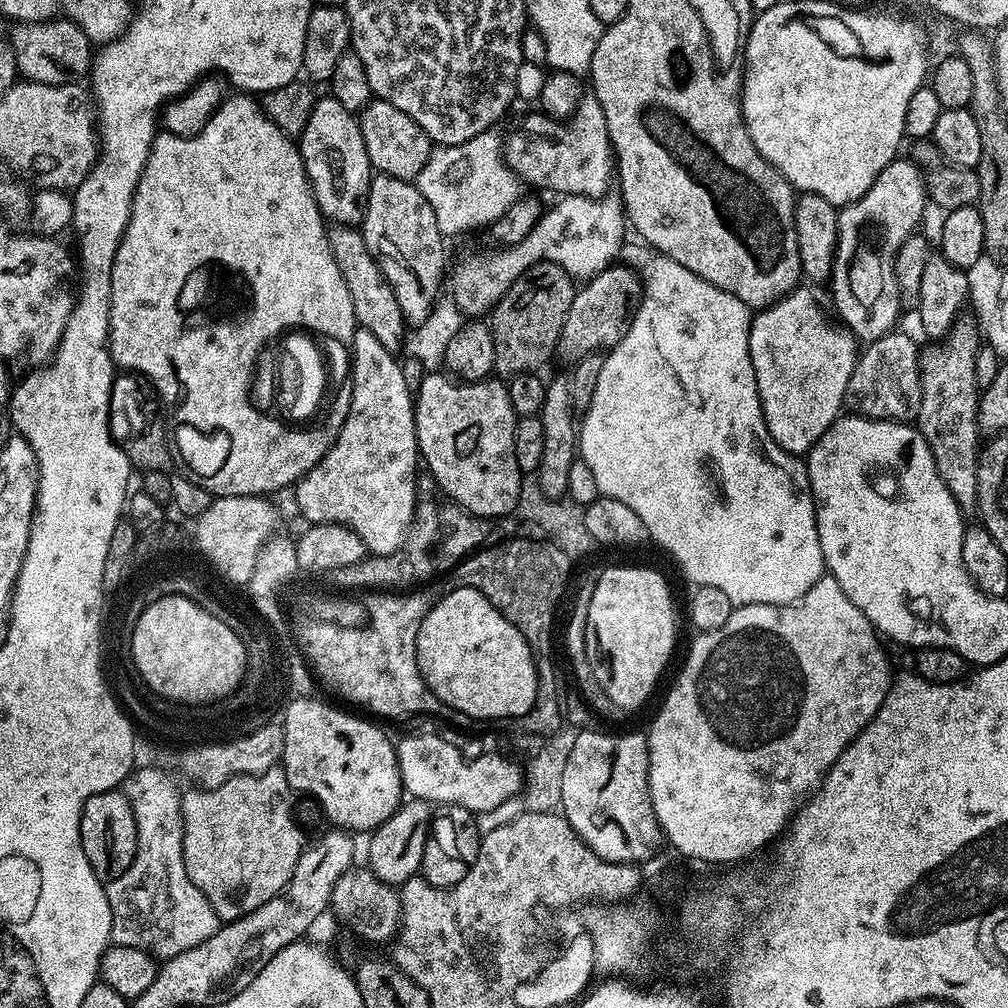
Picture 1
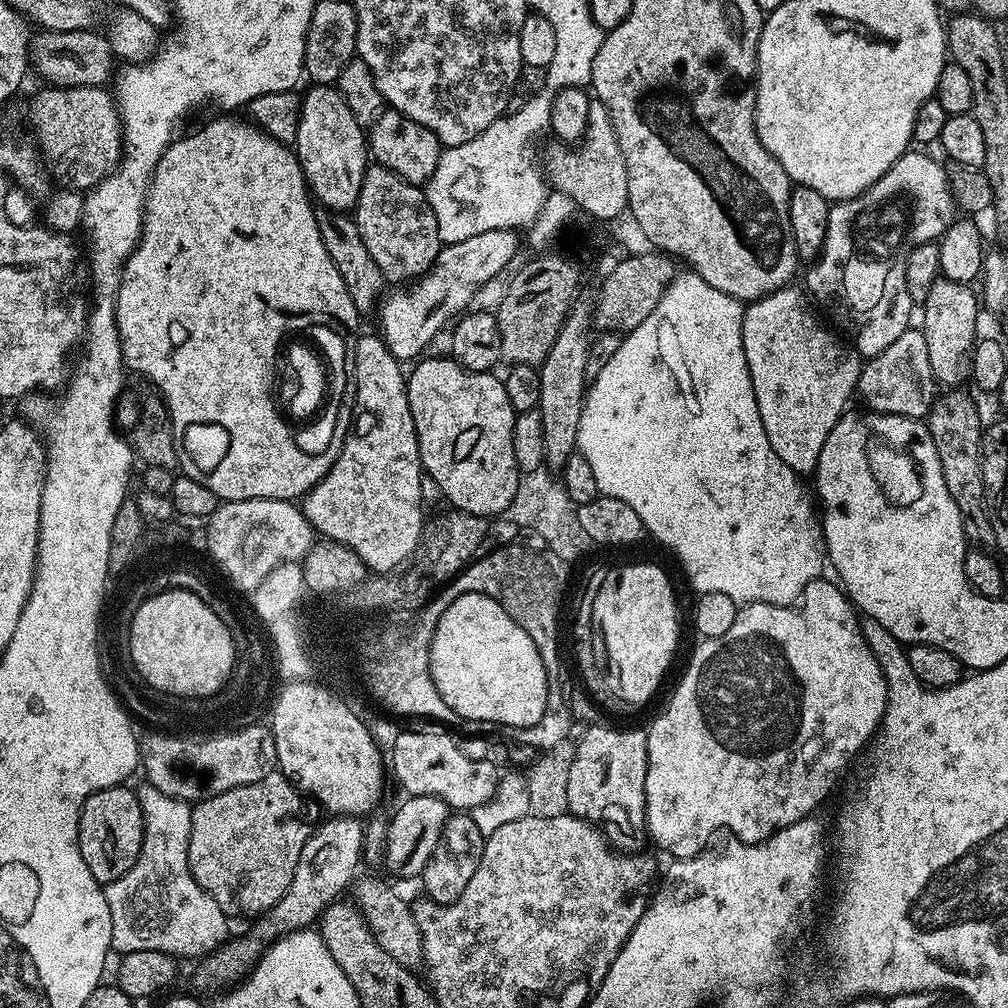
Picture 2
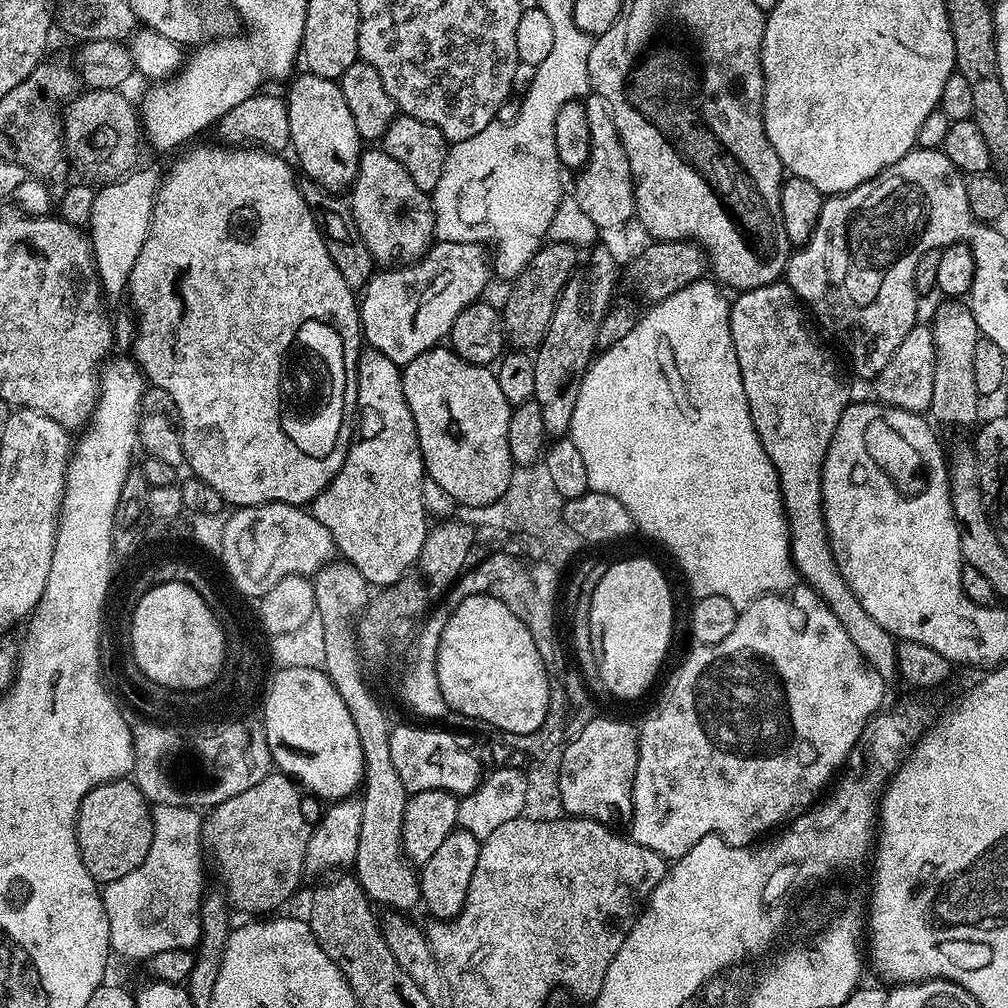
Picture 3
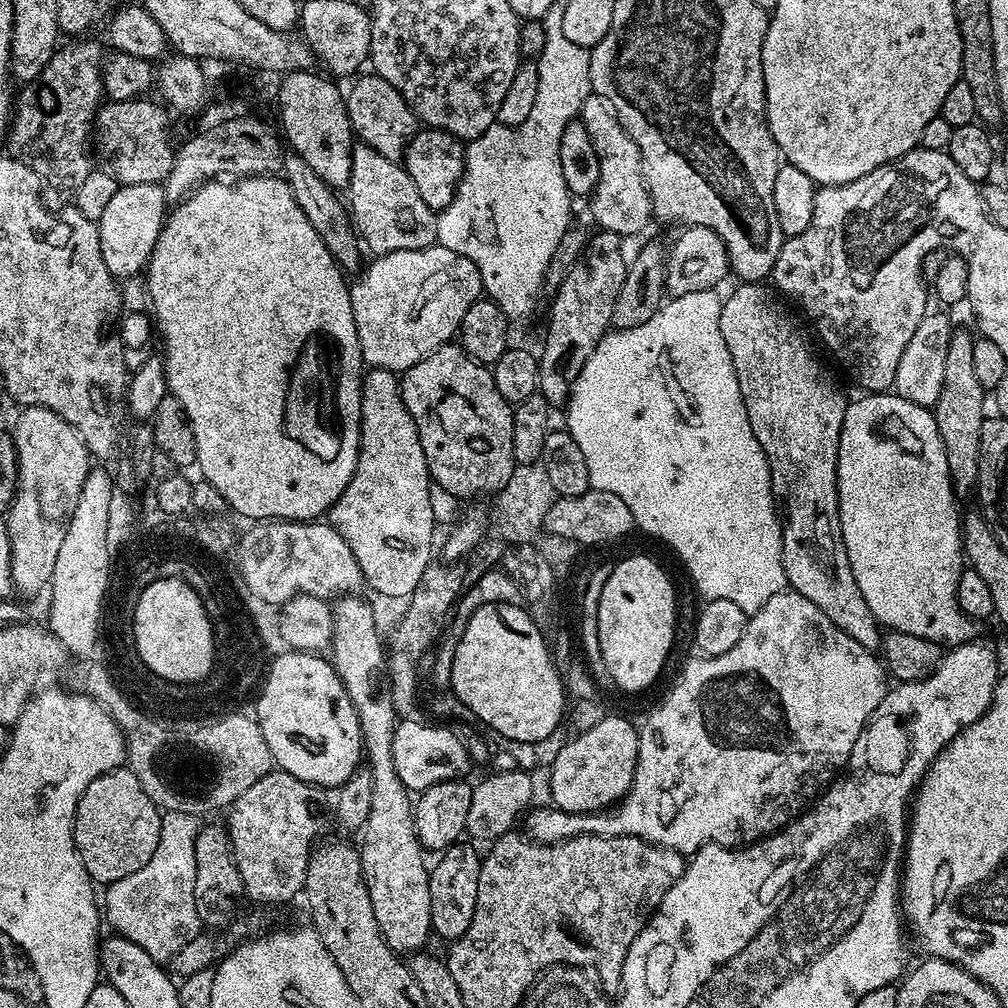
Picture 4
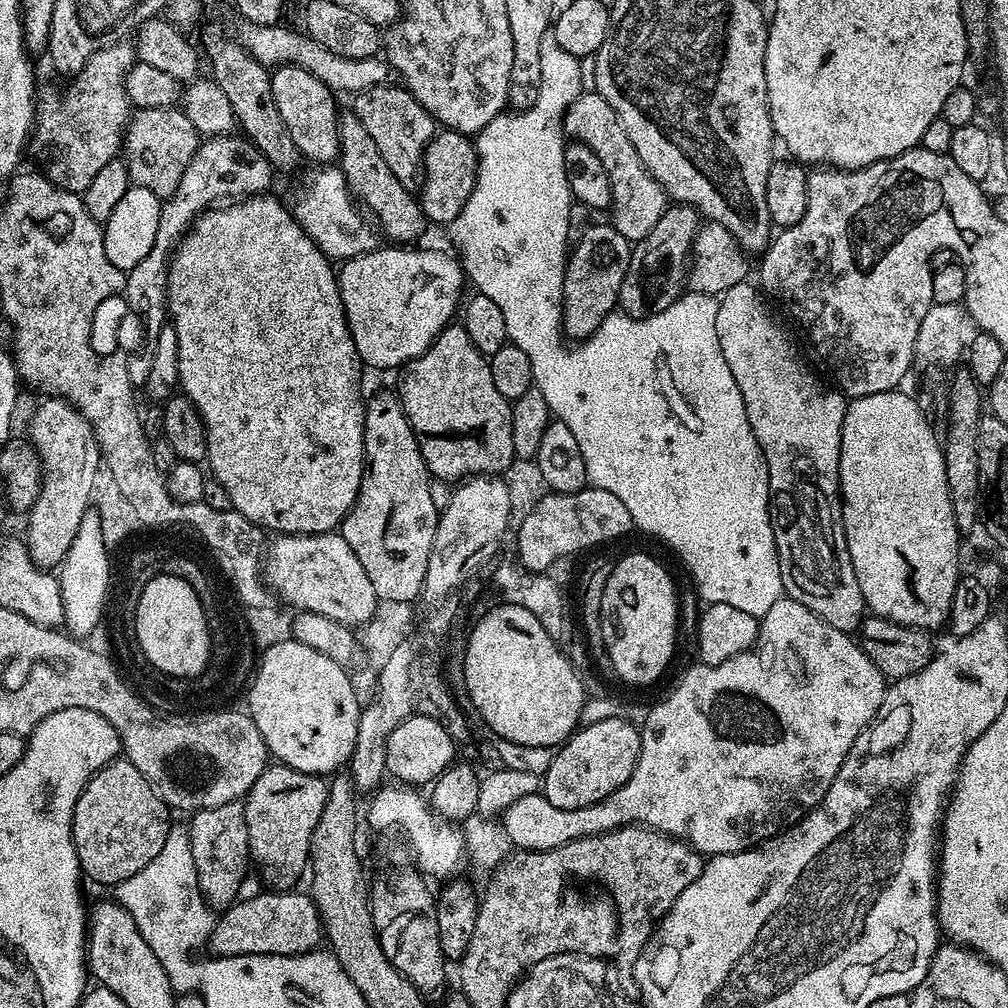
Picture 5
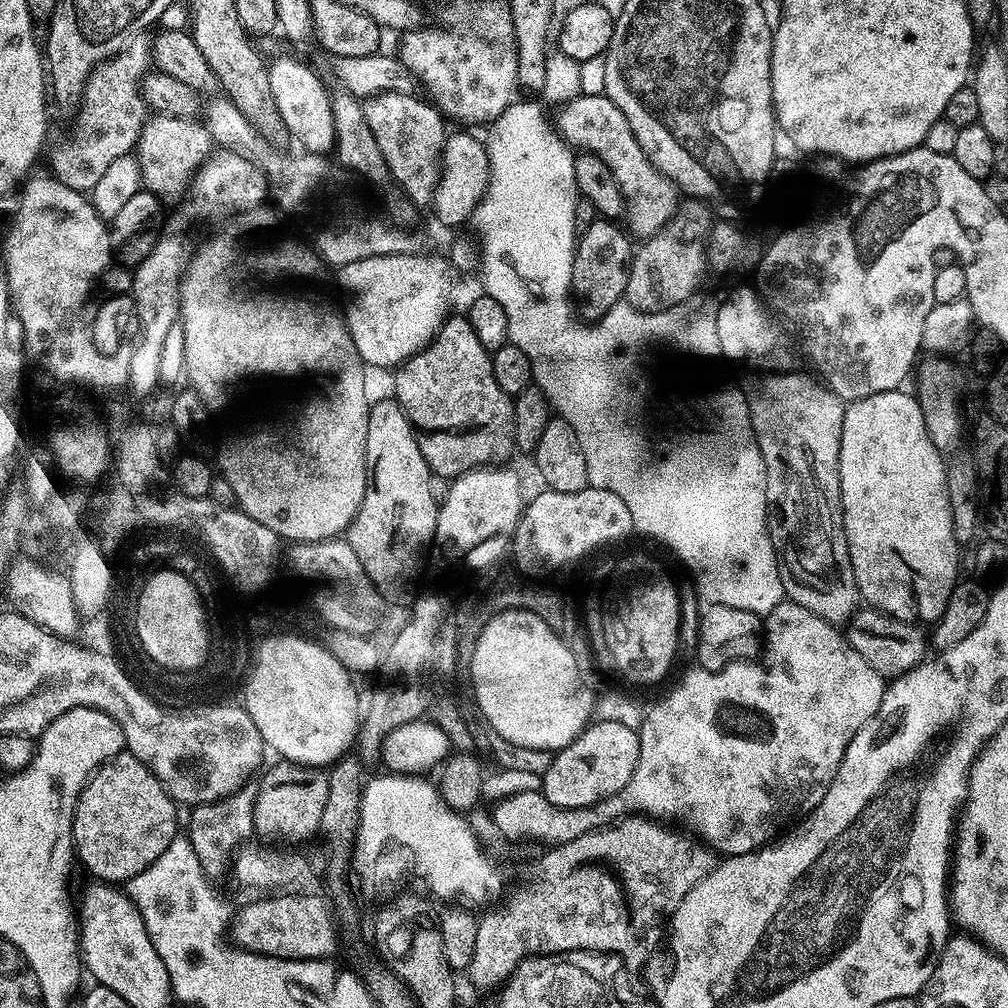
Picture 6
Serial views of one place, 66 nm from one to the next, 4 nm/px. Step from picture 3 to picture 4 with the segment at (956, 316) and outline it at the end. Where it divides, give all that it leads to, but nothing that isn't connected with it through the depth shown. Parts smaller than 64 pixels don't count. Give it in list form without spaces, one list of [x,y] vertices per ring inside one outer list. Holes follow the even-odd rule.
[[[953,331],[950,346],[946,350],[946,366],[942,373],[942,392],[934,406],[934,415],[942,446],[946,450],[946,462],[952,479],[952,491],[957,497],[973,495],[978,478],[978,458],[980,457],[980,439],[982,426],[986,419],[984,396],[986,390],[978,383],[974,374],[973,333]]]

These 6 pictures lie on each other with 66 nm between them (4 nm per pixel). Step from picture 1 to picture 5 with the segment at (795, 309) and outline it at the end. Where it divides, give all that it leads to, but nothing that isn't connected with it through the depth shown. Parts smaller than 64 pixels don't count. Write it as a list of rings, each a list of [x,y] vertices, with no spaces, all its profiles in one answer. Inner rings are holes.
[[[752,282],[735,284],[730,286],[730,290],[723,292],[718,300],[718,318],[716,319],[718,346],[722,350],[722,358],[726,358],[726,366],[730,366],[730,374],[734,374],[734,382],[738,382],[738,390],[742,390],[742,402],[746,406],[746,414],[750,418],[750,430],[754,430],[754,438],[758,438],[760,453],[763,454],[768,467],[768,516],[772,519],[772,533],[774,534],[776,553],[780,563],[784,596],[787,599],[802,602],[802,606],[806,606],[806,610],[814,610],[814,614],[818,614],[818,618],[830,622],[830,626],[834,626],[834,630],[842,630],[852,634],[859,629],[865,619],[866,605],[862,598],[862,586],[858,586],[858,574],[854,574],[854,562],[850,562],[850,550],[846,546],[844,513],[840,498],[840,447],[842,446],[846,397],[831,383],[828,383],[829,385],[823,384],[812,373],[811,366],[800,357],[800,352],[796,349],[795,342],[788,337],[787,330],[772,317],[772,312],[768,309],[767,303],[769,304],[769,301],[762,295],[761,289]]]

